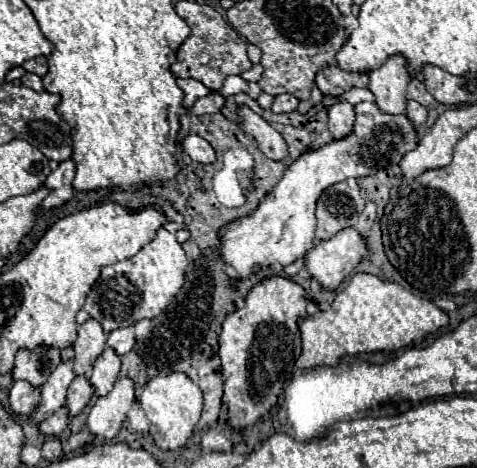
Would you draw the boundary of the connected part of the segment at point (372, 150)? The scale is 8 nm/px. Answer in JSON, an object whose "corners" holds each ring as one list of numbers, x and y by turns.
{"corners":[[360,102,354,106,354,112,354,130,346,138,334,140,316,150,310,148,306,154,298,156,266,196,264,204,260,202,258,210,220,228,220,252,224,262,234,266,240,278,250,276,256,266,270,266,272,262,288,266,314,248,316,202,328,186,348,178,374,176,386,166,400,164,404,154,420,144,418,132,406,114,386,114,376,102]]}

